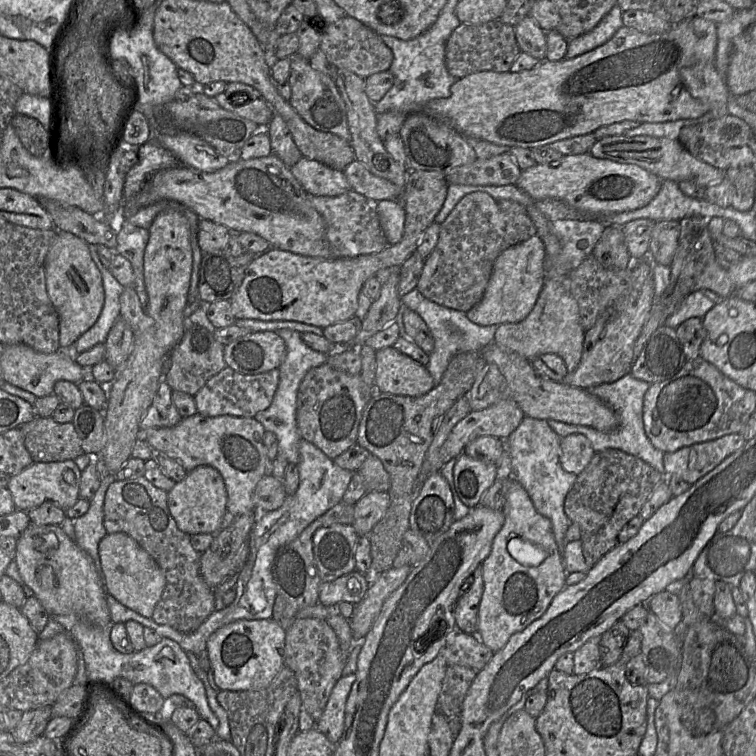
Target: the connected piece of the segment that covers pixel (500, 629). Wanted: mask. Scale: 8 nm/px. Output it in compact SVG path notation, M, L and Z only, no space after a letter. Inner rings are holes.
M512 479L501 507L505 521L490 554L481 563L483 595L478 612L477 636L494 653L510 637L541 617L553 598L565 588L568 575L552 533L551 521L537 512L522 485Z

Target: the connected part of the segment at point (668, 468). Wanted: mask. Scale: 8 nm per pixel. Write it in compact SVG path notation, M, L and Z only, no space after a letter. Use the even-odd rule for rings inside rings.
M732 433L667 452L663 458L664 471L692 485L745 443L740 433Z

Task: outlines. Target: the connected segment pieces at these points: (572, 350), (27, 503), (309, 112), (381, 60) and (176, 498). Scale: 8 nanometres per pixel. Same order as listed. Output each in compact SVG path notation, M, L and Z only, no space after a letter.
M567 276L546 277L527 317L516 323L499 325L494 334L495 343L527 360L548 353L559 355L564 360L568 373L573 372L580 362L584 339L585 331L580 324L578 304L569 290Z
M74 460L60 462L33 462L21 472L10 476L7 488L11 492L16 509L26 511L52 501L68 510L79 499L81 471Z
M295 54L290 57L288 82L291 86L289 103L305 122L317 130L330 132L350 141L351 134L347 123L345 103L330 76L315 70L308 60Z
M347 15L327 25L322 33L319 49L336 67L349 70L363 79L387 71L393 61L392 50L383 42L382 37L359 20Z
M200 465L187 472L186 477L177 482L168 492L168 508L173 516L177 527L184 533L192 536L198 533L217 533L228 521L227 513L227 491L220 472L209 465Z

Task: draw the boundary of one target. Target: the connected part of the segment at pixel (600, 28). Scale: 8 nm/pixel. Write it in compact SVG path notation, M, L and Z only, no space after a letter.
M615 5L589 32L569 40L565 59L574 58L606 43L623 26L623 10Z

